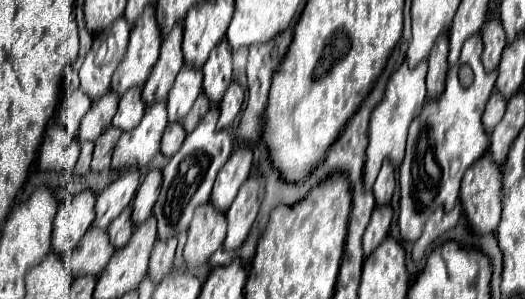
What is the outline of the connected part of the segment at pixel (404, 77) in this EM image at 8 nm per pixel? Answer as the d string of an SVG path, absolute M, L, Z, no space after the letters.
M421 61L417 67L409 69L405 63L391 75L385 95L381 103L373 109L369 121L369 145L367 145L367 163L365 163L365 189L373 189L377 173L381 169L383 159L393 161L393 165L401 165L401 157L405 157L405 137L409 129L409 121L417 117L421 105L427 99L425 89L425 75L427 75L427 61Z

